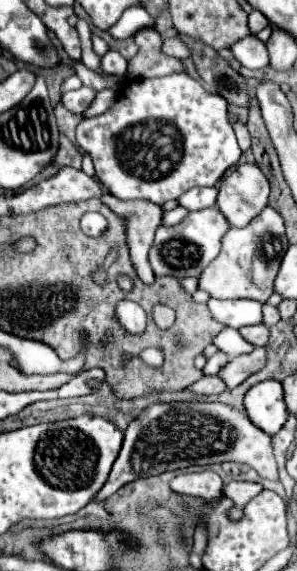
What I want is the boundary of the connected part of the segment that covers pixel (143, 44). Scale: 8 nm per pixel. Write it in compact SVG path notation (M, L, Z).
M143 27L133 35L139 53L129 61L129 77L161 77L175 71L185 71L181 61L161 53L161 37L155 27Z

